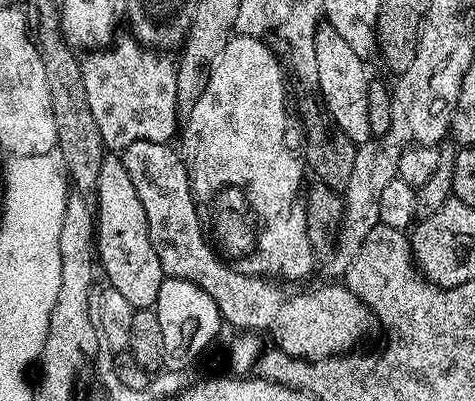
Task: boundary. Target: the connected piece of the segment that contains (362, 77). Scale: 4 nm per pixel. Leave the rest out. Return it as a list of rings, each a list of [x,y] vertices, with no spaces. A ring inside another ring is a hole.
[[[322,25],[317,28],[315,33],[315,69],[317,70],[315,87],[318,89],[316,90],[319,92],[321,102],[325,105],[325,110],[335,121],[335,125],[339,125],[339,129],[343,129],[343,133],[347,133],[347,137],[351,137],[351,141],[358,145],[366,143],[371,138],[371,124],[367,117],[367,89],[371,76],[365,67],[368,67],[366,60],[361,59],[359,53],[355,53],[355,49],[351,49],[351,45],[343,41],[343,37],[339,37],[334,27]]]

